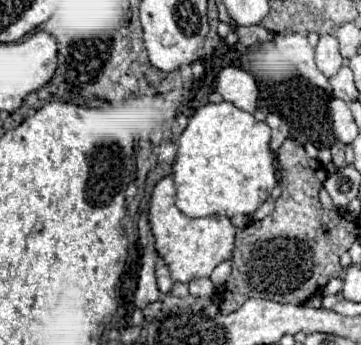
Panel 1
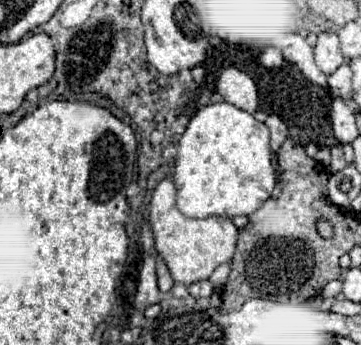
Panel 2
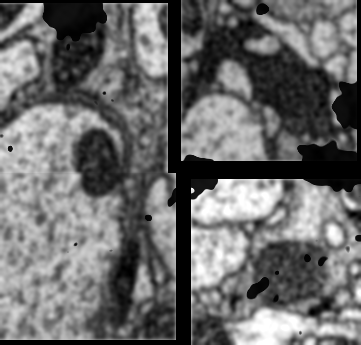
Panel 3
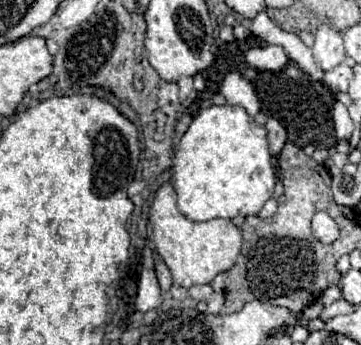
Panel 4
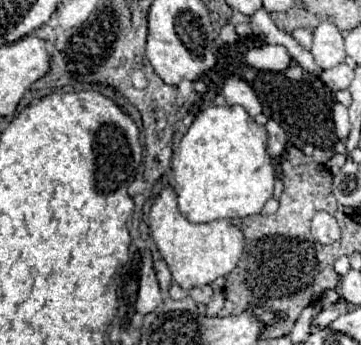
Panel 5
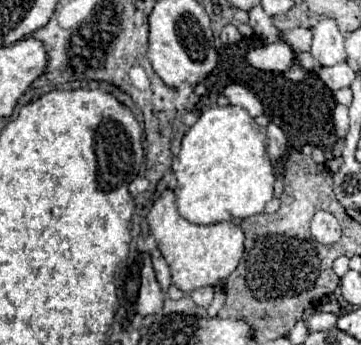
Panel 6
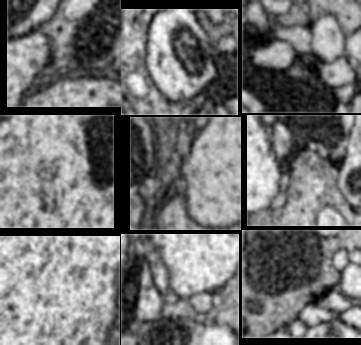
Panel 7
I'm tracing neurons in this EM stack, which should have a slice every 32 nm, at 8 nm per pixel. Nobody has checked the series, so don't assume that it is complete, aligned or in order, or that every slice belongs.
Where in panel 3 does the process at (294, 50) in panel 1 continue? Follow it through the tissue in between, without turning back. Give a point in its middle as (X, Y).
(291, 37)

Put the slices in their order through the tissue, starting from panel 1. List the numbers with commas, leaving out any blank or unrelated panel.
1, 2, 3, 4, 5, 6, 7

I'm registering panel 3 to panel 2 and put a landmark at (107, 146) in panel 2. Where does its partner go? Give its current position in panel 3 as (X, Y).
(94, 148)

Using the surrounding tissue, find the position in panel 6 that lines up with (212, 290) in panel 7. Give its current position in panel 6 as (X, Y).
(214, 286)

